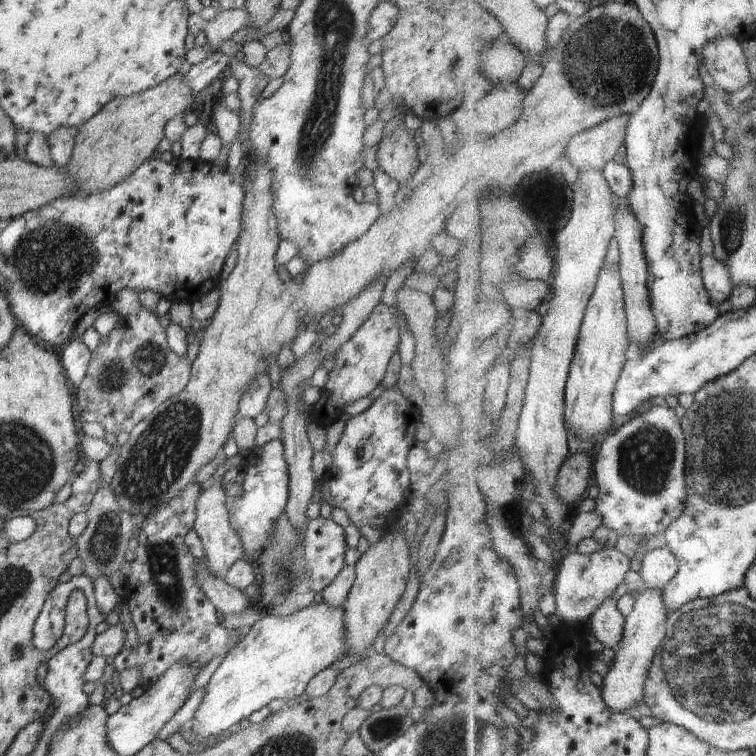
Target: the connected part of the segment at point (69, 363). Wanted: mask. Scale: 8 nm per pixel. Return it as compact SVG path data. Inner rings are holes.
M74 336L66 345L64 352L62 352L61 363L65 375L70 378L74 388L77 389L86 374L92 354L80 337Z

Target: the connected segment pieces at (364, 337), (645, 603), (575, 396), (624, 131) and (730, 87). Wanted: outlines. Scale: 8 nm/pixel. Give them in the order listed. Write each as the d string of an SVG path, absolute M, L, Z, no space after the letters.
M380 301L368 320L336 352L336 365L329 372L328 380L321 389L322 396L315 405L310 406L308 420L327 428L343 412L344 406L367 397L382 380L390 358L399 350L400 326L405 316L396 307Z
M664 589L645 590L637 598L634 612L625 620L623 641L616 651L610 674L604 679L603 696L616 713L633 712L645 702L646 684L660 648L668 637L671 609L664 597Z
M620 262L607 264L600 276L595 296L587 310L576 358L566 392L567 425L576 436L595 441L606 434L617 420L615 392L624 367L627 365L626 351L632 344L627 297Z
M624 114L577 134L568 146L566 156L581 171L603 171L618 156L618 152L621 153L626 148L630 122L632 114Z
M724 36L708 45L703 56L713 80L730 94L750 86L751 70L741 39Z

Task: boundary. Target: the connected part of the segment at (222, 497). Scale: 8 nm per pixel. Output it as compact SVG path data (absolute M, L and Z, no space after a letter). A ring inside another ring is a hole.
M209 479L210 484L201 484L200 496L196 498L196 522L193 529L200 537L204 548L203 566L210 570L212 576L224 579L230 566L237 560L246 558L242 540L231 525L229 512L226 509L226 492L222 486L222 480Z

